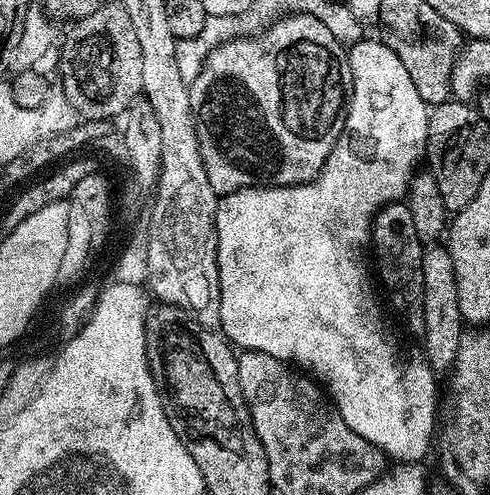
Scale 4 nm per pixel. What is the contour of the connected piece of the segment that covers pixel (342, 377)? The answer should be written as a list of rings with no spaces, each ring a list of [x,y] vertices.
[[[363,38],[349,45],[348,48],[348,59],[350,61],[350,74],[348,77],[348,103],[346,105],[346,121],[342,127],[342,133],[338,135],[338,141],[336,146],[332,146],[332,154],[328,154],[328,158],[324,162],[324,166],[318,171],[317,176],[313,180],[304,182],[303,184],[293,184],[292,186],[276,186],[275,188],[241,188],[235,192],[225,193],[219,199],[218,209],[214,215],[214,234],[216,236],[216,258],[218,259],[219,266],[219,325],[220,332],[223,337],[235,349],[245,350],[247,352],[263,352],[264,354],[270,354],[272,358],[277,360],[284,360],[287,364],[291,366],[297,366],[303,373],[309,374],[321,387],[324,389],[328,395],[334,399],[334,404],[336,407],[336,414],[340,418],[344,418],[344,422],[348,422],[348,426],[358,435],[358,439],[366,440],[372,446],[379,448],[384,455],[394,462],[401,462],[405,464],[416,464],[425,461],[425,456],[430,452],[430,443],[434,440],[434,415],[438,412],[438,384],[436,381],[435,373],[430,371],[430,365],[426,363],[425,359],[421,355],[418,356],[405,356],[402,353],[402,348],[398,345],[398,340],[394,337],[394,332],[390,329],[390,324],[386,321],[386,316],[382,313],[383,301],[380,299],[378,301],[378,296],[374,293],[375,281],[372,279],[372,268],[368,263],[368,248],[367,245],[370,244],[370,229],[374,222],[374,216],[379,212],[380,209],[384,207],[385,204],[393,204],[395,202],[401,201],[405,197],[406,191],[410,188],[410,179],[414,177],[415,172],[419,171],[420,165],[418,163],[423,163],[426,154],[426,139],[428,138],[428,122],[430,121],[430,108],[424,102],[424,98],[420,98],[420,94],[416,91],[416,85],[412,83],[412,77],[408,75],[408,70],[404,70],[404,62],[400,62],[400,58],[394,53],[389,46],[386,45],[381,39],[369,40],[369,38]]]

